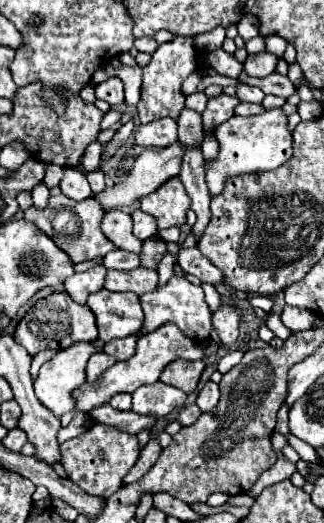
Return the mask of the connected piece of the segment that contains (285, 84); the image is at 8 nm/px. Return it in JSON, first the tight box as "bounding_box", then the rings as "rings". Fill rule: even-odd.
{"bounding_box":[237,72,295,98],"rings":[[[241,72],[237,76],[239,82],[247,84],[247,86],[257,86],[261,88],[265,94],[275,94],[275,96],[285,96],[289,98],[293,92],[295,92],[295,86],[291,84],[291,80],[287,76],[281,76],[277,72],[265,76],[265,78],[253,78],[253,76],[247,76],[247,72]]]}

